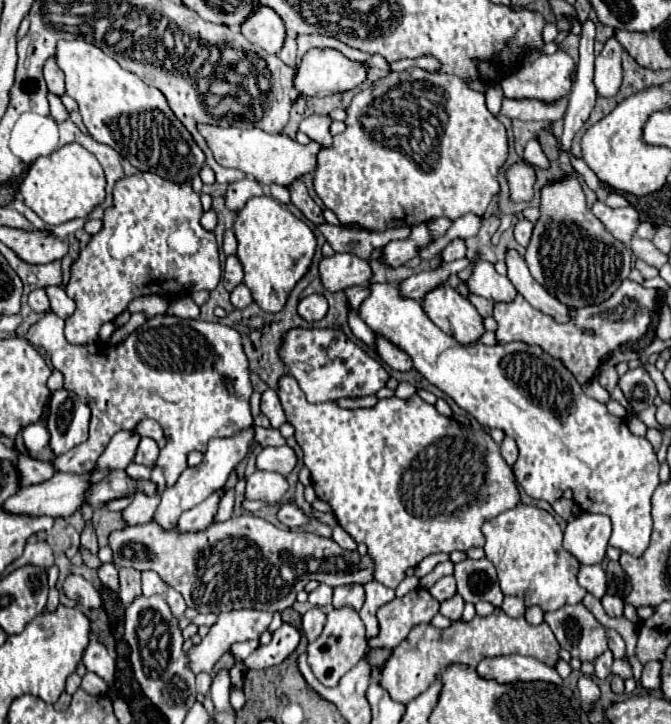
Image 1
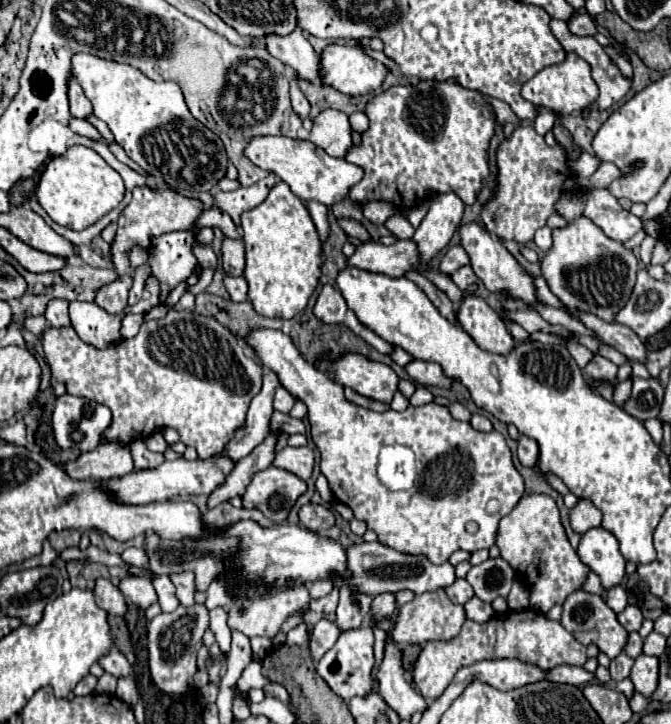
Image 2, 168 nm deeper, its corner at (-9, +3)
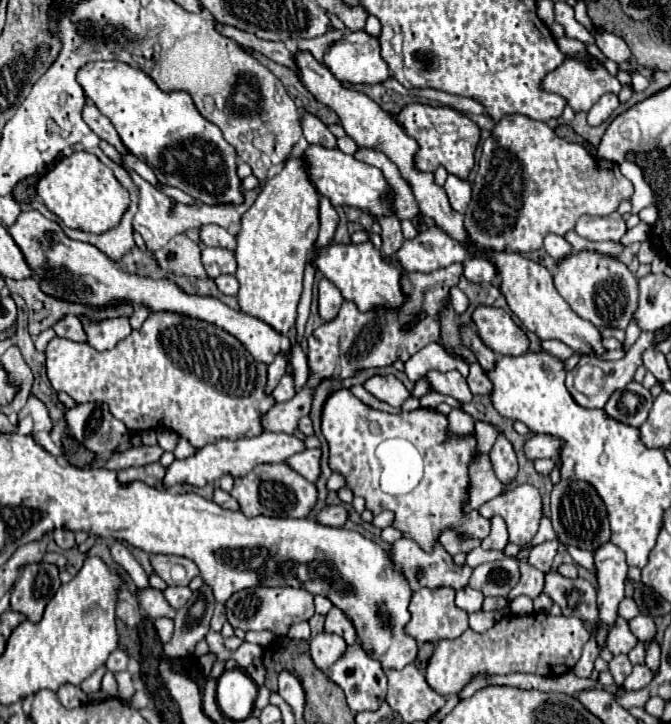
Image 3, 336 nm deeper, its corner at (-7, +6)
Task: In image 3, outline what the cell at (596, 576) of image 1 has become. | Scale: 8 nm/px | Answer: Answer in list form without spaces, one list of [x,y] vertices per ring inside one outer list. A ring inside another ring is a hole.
[[[625,598],[621,604],[619,604],[619,616],[623,616],[625,620],[631,620],[635,616],[639,616],[639,608],[635,604],[633,598]]]

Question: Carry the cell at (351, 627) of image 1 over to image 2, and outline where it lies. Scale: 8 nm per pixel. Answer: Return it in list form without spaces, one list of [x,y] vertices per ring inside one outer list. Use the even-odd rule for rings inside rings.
[[[369,625],[357,627],[357,631],[341,631],[337,637],[337,643],[317,661],[317,673],[327,681],[333,693],[349,701],[355,695],[367,695],[373,687],[377,687],[377,681],[369,679],[373,669],[373,629]]]

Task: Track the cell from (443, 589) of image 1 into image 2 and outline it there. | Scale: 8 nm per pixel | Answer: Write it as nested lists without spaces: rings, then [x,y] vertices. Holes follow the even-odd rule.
[[[455,579],[455,583],[445,587],[445,593],[453,603],[459,603],[459,605],[467,603],[473,597],[473,589],[465,579]]]

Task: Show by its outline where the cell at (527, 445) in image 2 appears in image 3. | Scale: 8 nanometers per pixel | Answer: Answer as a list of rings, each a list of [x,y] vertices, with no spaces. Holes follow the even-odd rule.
[[[535,434],[525,444],[525,454],[529,460],[537,458],[559,458],[559,448],[563,448],[563,440],[555,440],[555,436]]]

